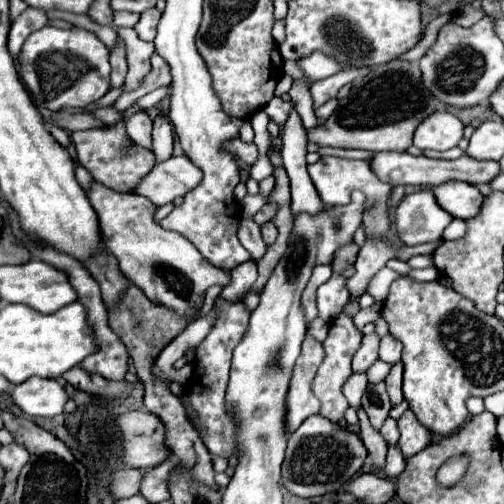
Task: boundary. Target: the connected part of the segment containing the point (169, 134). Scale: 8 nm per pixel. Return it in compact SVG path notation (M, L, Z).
M159 115L153 121L153 147L151 151L155 153L155 163L167 161L173 151L173 127L167 117Z

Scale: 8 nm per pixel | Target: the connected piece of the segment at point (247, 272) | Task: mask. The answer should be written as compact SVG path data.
M247 261L237 265L231 273L231 285L221 291L223 299L227 301L243 301L245 295L251 291L251 285L257 281L257 265L255 261Z

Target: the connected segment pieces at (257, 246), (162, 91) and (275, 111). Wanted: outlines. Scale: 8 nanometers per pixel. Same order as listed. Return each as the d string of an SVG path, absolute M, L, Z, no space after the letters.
M241 217L239 219L239 231L237 237L241 241L241 245L253 255L253 259L261 259L267 245L261 239L261 229L259 225L253 221L253 217Z
M159 87L159 89L147 93L145 97L141 97L141 99L137 101L137 105L157 105L157 103L167 95L167 91L169 91L169 87Z
M273 97L273 99L265 105L263 111L269 115L269 119L277 121L279 125L283 125L283 123L287 121L291 109L293 109L293 103L291 103L291 101L283 101L283 99L279 99L279 97Z

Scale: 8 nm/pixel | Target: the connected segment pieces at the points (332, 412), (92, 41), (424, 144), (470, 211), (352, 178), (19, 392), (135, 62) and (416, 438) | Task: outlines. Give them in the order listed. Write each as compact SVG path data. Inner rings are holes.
M341 313L331 323L331 327L329 327L329 335L327 335L327 339L323 343L323 347L325 347L325 361L321 363L321 367L319 367L319 371L317 371L317 375L313 379L313 393L321 401L321 415L327 417L329 421L335 421L337 423L339 419L343 419L345 409L349 407L347 405L347 399L341 393L341 387L343 387L343 383L351 375L351 357L359 349L361 337L363 337L363 333L355 327L353 319L349 315L345 315L345 313Z
M45 25L33 31L19 53L21 79L35 105L59 111L61 107L85 109L109 91L109 51L95 33L79 27L57 29Z
M435 111L425 117L415 129L413 145L419 149L447 151L459 143L463 137L463 123L449 111Z
M459 181L443 183L435 187L433 193L439 199L439 205L443 205L443 209L447 209L447 213L451 213L457 219L475 217L485 199L475 185L459 183Z
M321 157L317 163L309 165L309 175L311 181L325 205L345 205L349 201L349 193L353 189L359 189L365 193L365 205L367 209L363 211L363 229L365 229L365 239L387 239L391 219L389 219L389 199L393 185L383 183L373 171L369 161L353 161L353 159L339 159L339 157Z
M29 377L11 391L15 405L29 417L55 417L67 403L65 389L55 379Z
M117 27L117 35L125 41L127 63L129 63L129 73L127 73L123 91L137 89L139 83L143 83L143 77L151 71L151 55L155 53L155 45L141 41L135 29Z
M407 409L401 417L399 417L399 431L401 431L401 437L399 437L399 447L403 451L405 457L411 457L415 453L419 453L423 447L429 445L429 439L431 439L431 433L417 421L415 413L411 409Z

